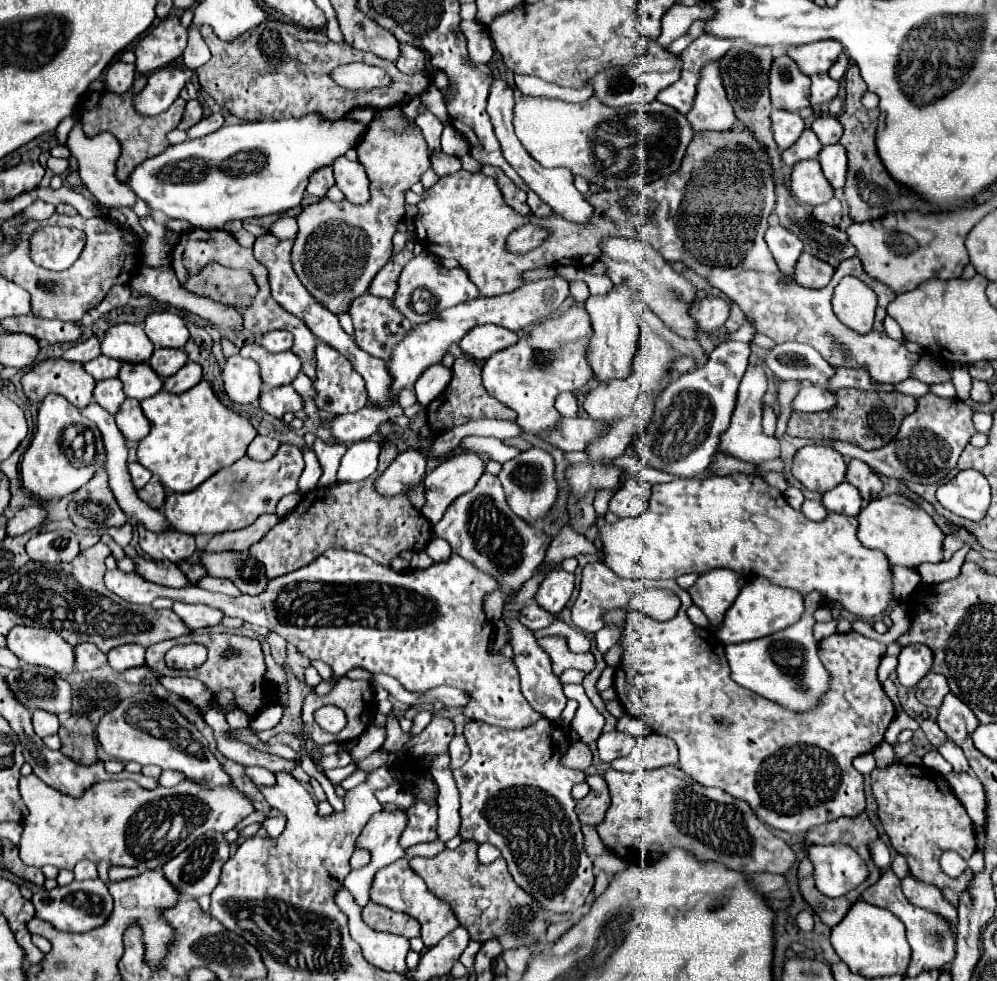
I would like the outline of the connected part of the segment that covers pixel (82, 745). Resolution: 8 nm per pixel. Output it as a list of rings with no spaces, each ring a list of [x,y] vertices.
[[[69,716],[67,720],[63,720],[59,728],[59,738],[61,738],[61,752],[65,756],[71,756],[81,764],[97,760],[93,724],[87,718]]]

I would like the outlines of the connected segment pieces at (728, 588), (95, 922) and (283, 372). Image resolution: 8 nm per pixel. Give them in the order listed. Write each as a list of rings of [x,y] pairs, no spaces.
[[[717,568],[699,576],[689,588],[693,604],[699,606],[711,624],[721,624],[725,612],[735,602],[741,590],[743,578],[727,568]]]
[[[99,878],[95,880],[83,880],[83,882],[71,882],[69,886],[57,886],[55,890],[39,890],[31,898],[37,918],[51,922],[55,928],[63,932],[89,932],[101,924],[105,924],[105,918],[109,918],[113,910],[113,898],[107,890],[107,884]]]
[[[247,344],[247,346],[241,348],[241,356],[251,358],[259,364],[261,378],[263,378],[263,384],[267,388],[291,384],[295,380],[295,376],[299,374],[299,370],[301,370],[301,362],[291,350],[271,354],[271,352],[263,350],[257,344]]]

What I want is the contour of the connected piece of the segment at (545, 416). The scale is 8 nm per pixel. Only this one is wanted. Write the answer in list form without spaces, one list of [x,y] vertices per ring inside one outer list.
[[[571,304],[563,314],[533,326],[517,344],[487,358],[483,366],[485,390],[519,414],[517,424],[523,426],[525,432],[537,434],[553,428],[557,424],[553,422],[553,402],[557,394],[577,392],[595,378],[587,362],[591,334],[591,320],[583,304]]]

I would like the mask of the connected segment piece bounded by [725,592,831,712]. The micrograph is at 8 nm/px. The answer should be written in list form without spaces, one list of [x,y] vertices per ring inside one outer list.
[[[809,592],[809,598],[805,598],[805,604],[813,604],[813,610],[805,610],[801,622],[775,632],[771,636],[765,636],[761,640],[753,642],[743,642],[743,644],[727,644],[725,646],[725,656],[729,660],[731,668],[731,678],[777,704],[781,704],[787,710],[793,712],[809,712],[819,704],[819,698],[829,690],[829,680],[831,674],[823,666],[817,654],[817,640],[813,638],[813,626],[815,618],[813,612],[819,608],[823,602],[821,592]]]

